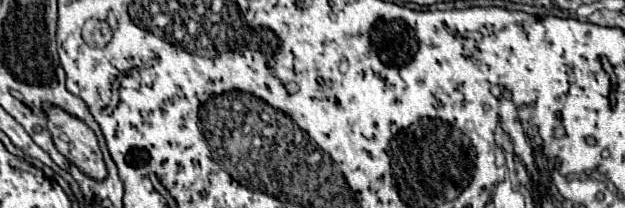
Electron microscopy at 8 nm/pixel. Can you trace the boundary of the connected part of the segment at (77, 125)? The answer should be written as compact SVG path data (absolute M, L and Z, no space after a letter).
M50 108L48 130L60 154L76 164L86 176L90 176L92 180L104 180L108 176L98 140L82 120L66 114L60 108Z

